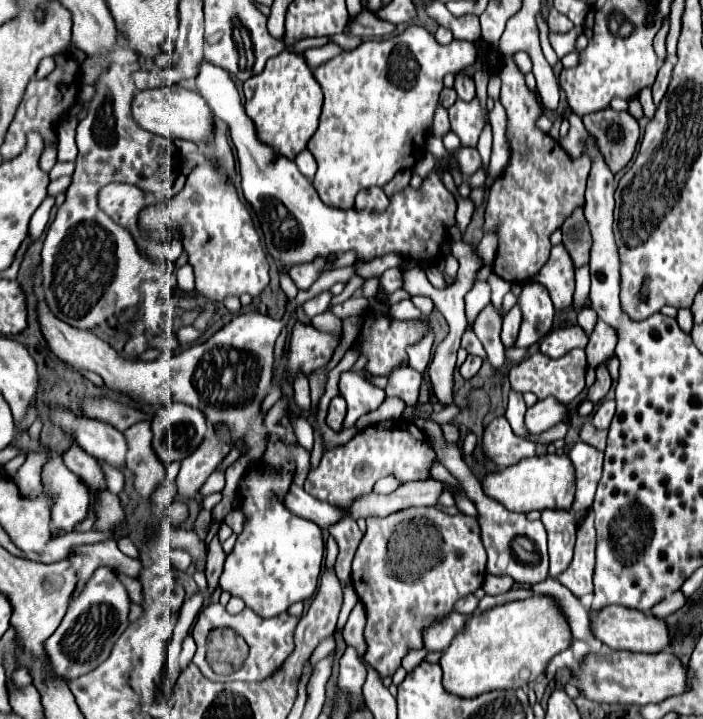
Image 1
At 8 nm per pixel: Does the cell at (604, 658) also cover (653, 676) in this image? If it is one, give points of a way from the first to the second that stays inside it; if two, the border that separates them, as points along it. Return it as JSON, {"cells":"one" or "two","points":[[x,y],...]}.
{"cells":"one","points":[[628,666]]}

